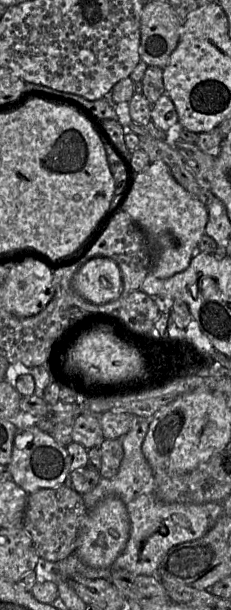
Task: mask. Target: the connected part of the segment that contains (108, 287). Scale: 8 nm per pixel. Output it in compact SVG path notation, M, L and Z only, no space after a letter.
M92 258L74 275L73 287L80 296L95 305L115 301L122 293L120 268L110 258Z

